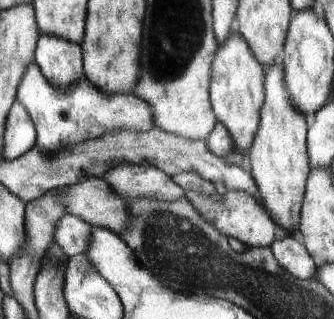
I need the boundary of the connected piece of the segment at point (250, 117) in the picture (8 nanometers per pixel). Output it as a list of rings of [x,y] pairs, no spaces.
[[[232,32],[228,40],[219,45],[212,66],[210,84],[211,104],[214,108],[218,123],[224,124],[233,140],[234,152],[250,152],[260,128],[260,118],[265,103],[264,70],[258,64],[247,41],[238,32]]]

